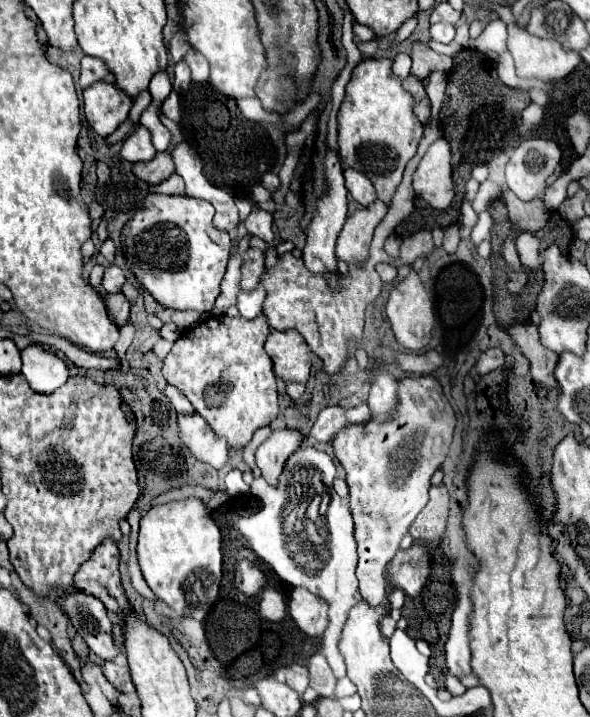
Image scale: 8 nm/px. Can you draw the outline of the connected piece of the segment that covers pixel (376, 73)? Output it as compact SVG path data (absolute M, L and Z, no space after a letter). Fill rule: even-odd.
M369 58L355 66L339 108L339 156L343 166L355 168L373 180L377 198L389 204L397 190L405 164L415 156L423 138L423 124L413 112L415 98L391 70L393 58Z

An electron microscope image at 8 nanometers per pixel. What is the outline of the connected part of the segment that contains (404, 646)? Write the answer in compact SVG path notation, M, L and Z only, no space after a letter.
M395 630L389 640L391 644L391 660L403 672L403 676L419 690L425 692L429 688L425 684L425 674L429 670L429 660L417 650L415 640L405 630Z

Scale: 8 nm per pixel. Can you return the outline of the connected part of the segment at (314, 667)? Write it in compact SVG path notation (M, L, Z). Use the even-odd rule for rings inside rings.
M315 654L309 660L309 686L319 694L319 696L333 696L335 692L335 682L337 678L333 676L327 660L323 654Z

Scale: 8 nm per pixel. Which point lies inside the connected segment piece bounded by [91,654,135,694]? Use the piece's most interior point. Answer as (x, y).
(118, 674)

